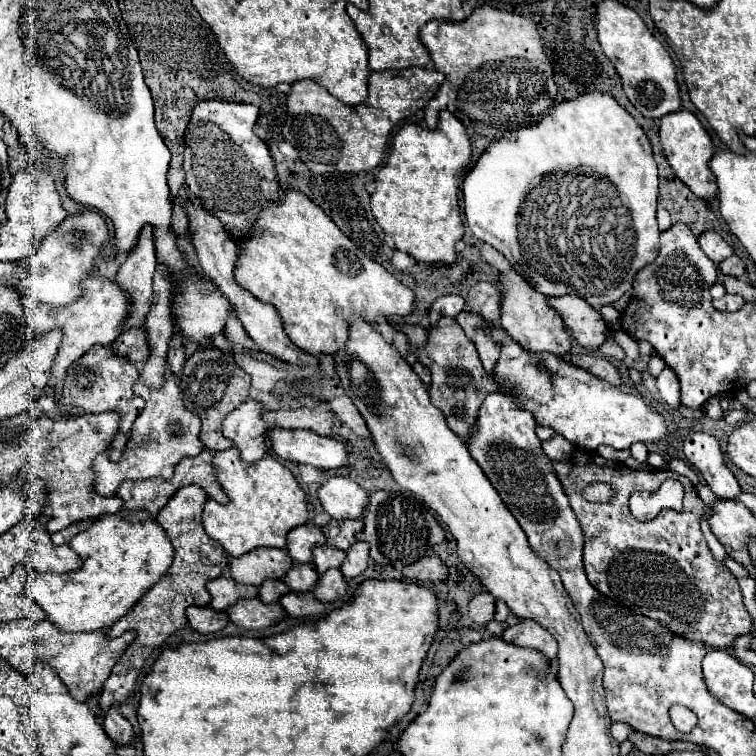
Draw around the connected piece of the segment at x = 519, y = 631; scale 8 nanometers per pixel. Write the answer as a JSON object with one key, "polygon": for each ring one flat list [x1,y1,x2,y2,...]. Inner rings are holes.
{"polygon":[[520,621,518,625,508,627,502,639,516,647,530,647,540,651,550,665,556,661,556,639,550,637,550,633,534,621]]}

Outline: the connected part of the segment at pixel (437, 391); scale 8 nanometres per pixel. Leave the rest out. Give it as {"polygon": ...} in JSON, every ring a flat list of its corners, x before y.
{"polygon":[[440,319,436,325,428,327,426,345,416,351,416,357,432,373,432,383,428,391,432,403,442,409,448,427,460,439,468,439,474,433,476,415,484,397,498,391,498,385,484,371,474,343,464,335,462,327,458,327,454,319]]}

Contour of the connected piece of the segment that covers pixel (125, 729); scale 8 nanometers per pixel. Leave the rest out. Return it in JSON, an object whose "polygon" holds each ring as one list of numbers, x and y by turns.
{"polygon":[[114,707,112,711,106,711,100,715,102,717,102,727,106,735,116,743,116,745,130,745,134,741,134,731,128,719,124,719]]}

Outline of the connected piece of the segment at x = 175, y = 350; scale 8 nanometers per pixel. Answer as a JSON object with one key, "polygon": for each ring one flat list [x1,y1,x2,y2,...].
{"polygon":[[174,335,168,343,168,367,174,375,180,375,182,365,186,361,186,353,184,353,184,343,180,335]]}

